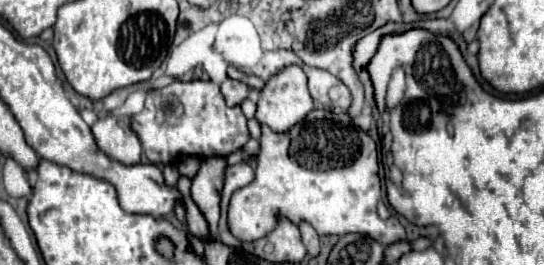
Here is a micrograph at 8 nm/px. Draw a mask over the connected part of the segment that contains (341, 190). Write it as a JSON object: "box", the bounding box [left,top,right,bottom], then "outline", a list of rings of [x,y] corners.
{"box":[228,109,406,245],"outline":[[[314,109],[304,123],[286,133],[274,133],[262,125],[256,177],[232,195],[228,227],[238,239],[252,241],[268,235],[276,215],[284,215],[296,225],[308,221],[318,235],[362,233],[382,245],[406,239],[396,217],[378,217],[376,205],[380,197],[378,155],[372,137],[356,127],[346,113],[336,115]]]}

